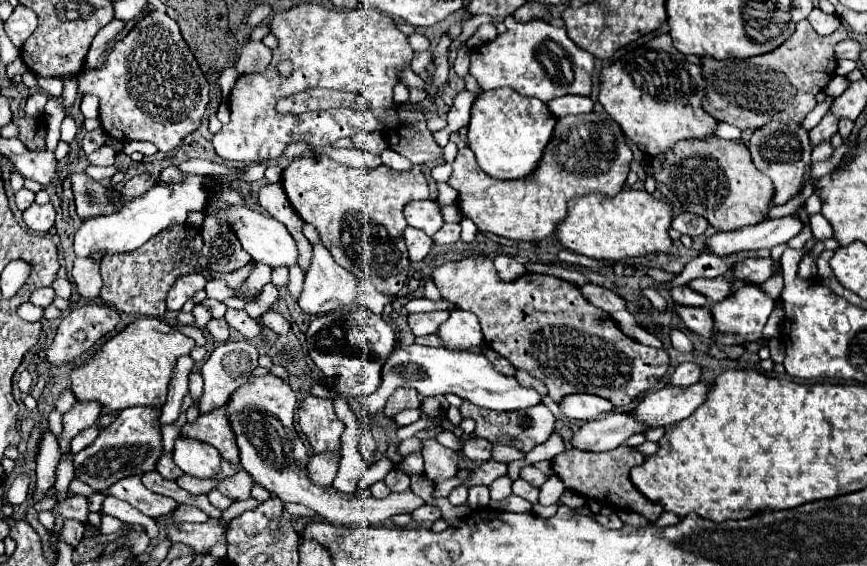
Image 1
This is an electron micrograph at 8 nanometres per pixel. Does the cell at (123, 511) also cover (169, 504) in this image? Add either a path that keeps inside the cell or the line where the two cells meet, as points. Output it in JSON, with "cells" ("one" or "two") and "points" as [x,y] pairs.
{"cells":"two","points":[[110,496],[130,503],[135,509],[141,511],[143,515],[156,520]]}

